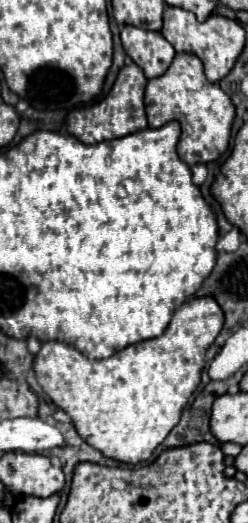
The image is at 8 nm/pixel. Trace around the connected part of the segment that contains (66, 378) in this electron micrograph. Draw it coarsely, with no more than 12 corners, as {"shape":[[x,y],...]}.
{"shape":[[212,296],[90,362],[64,342],[38,384],[104,456],[138,464],[178,424],[224,326]]}

